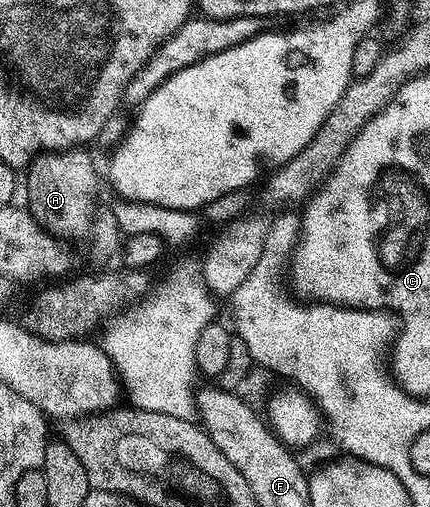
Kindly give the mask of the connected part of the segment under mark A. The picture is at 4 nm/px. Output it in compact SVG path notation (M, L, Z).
M84 148L63 149L60 153L43 153L29 166L23 177L23 193L31 216L42 229L62 243L81 241L90 236L99 216L97 192L101 181L97 178L97 165L85 154Z

